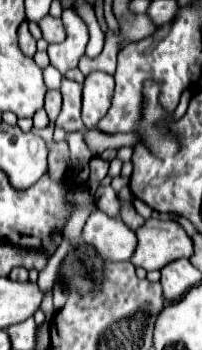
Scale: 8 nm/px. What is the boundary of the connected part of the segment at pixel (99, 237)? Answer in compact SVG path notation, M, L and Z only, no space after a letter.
M103 211L89 215L81 239L95 247L103 261L129 261L135 251L135 233L121 219L107 217Z

